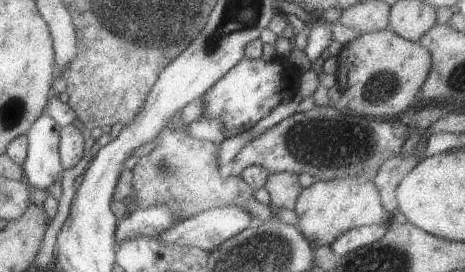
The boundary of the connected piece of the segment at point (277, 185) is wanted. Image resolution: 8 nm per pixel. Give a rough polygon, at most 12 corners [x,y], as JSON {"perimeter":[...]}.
{"perimeter":[[269,173],[263,187],[274,211],[293,210],[302,189],[298,175]]}

